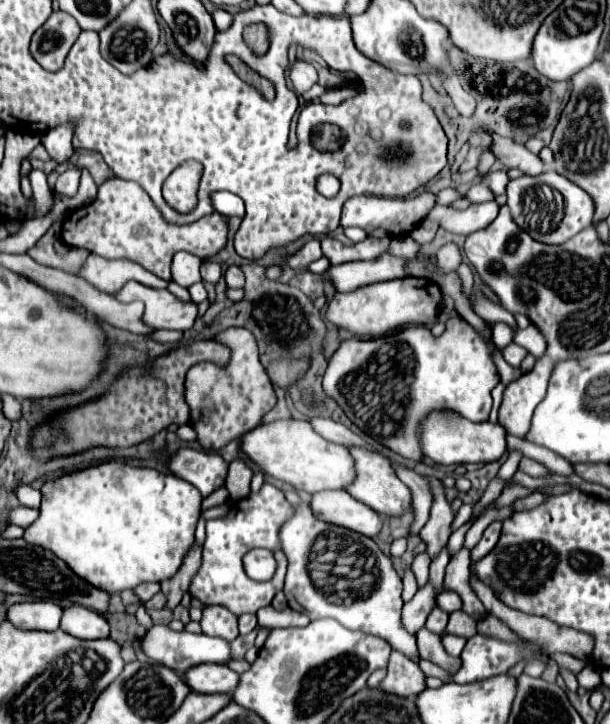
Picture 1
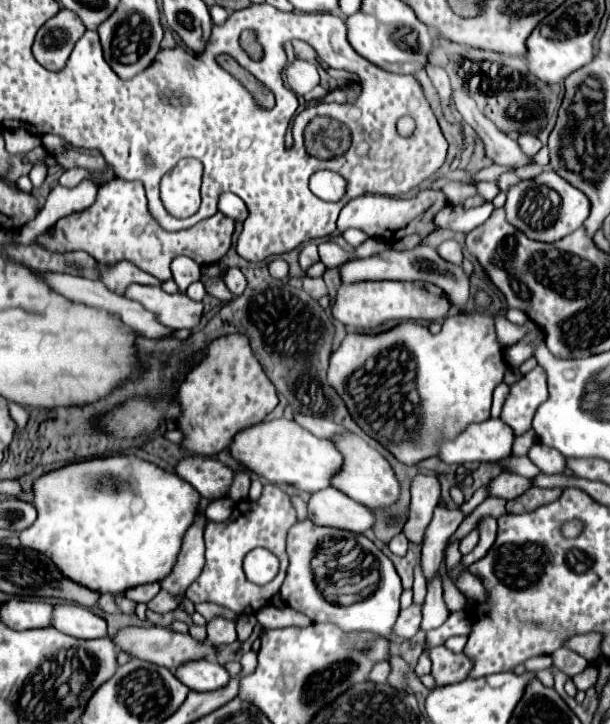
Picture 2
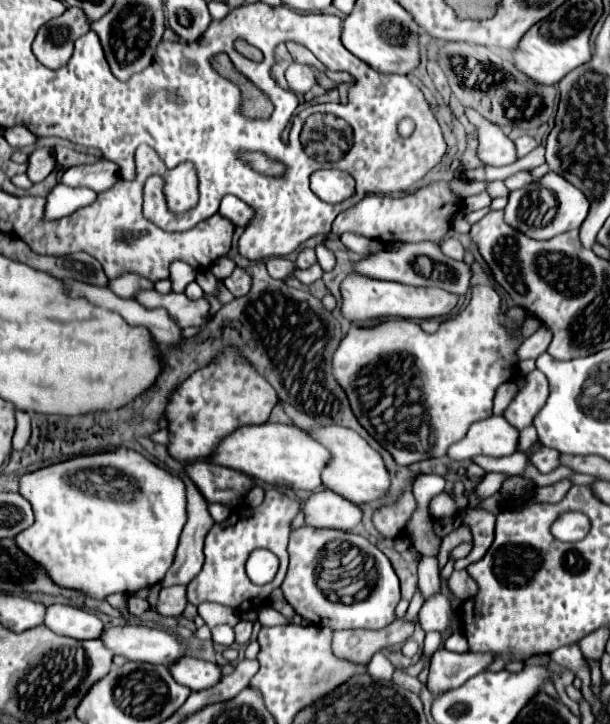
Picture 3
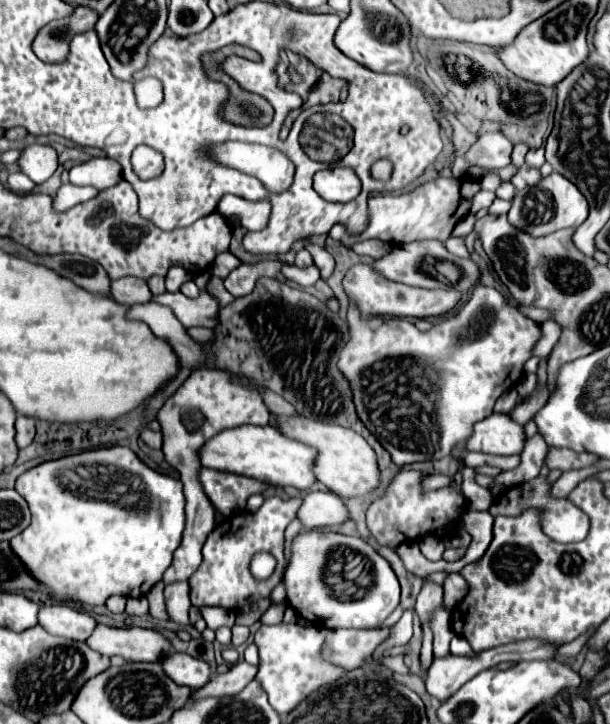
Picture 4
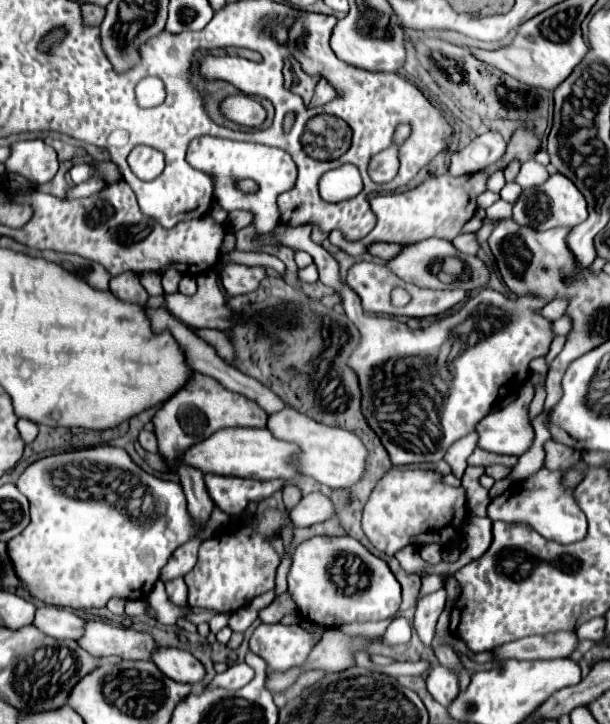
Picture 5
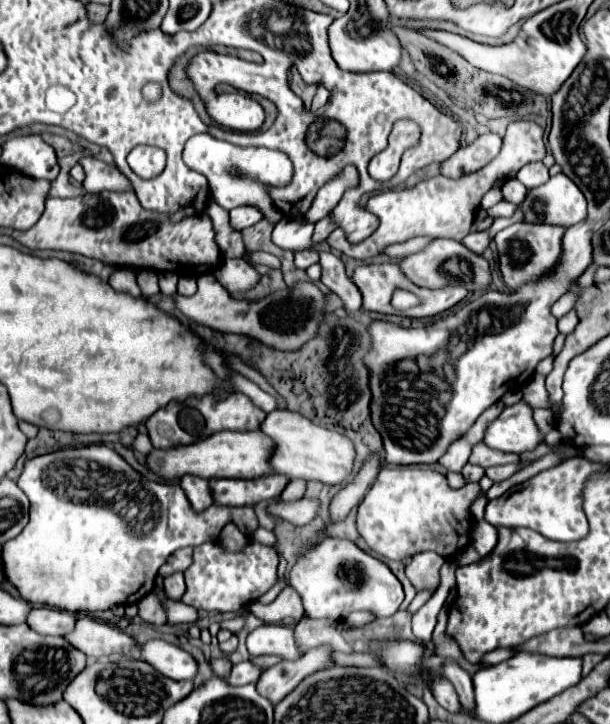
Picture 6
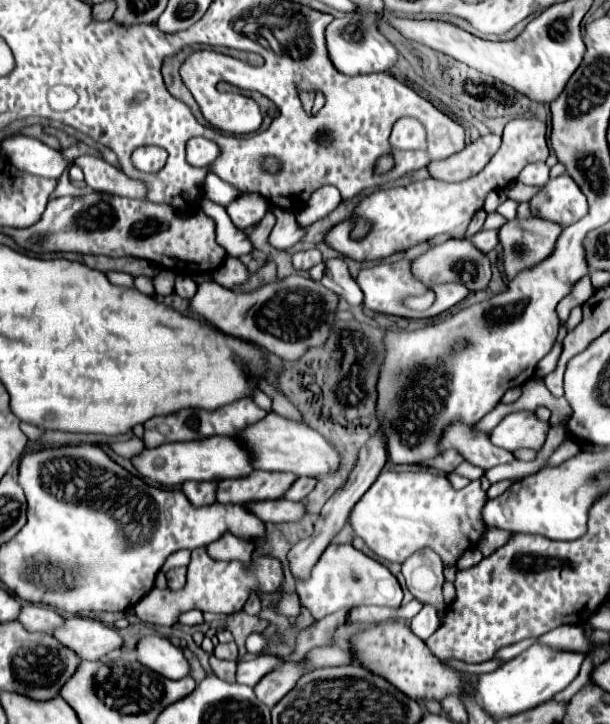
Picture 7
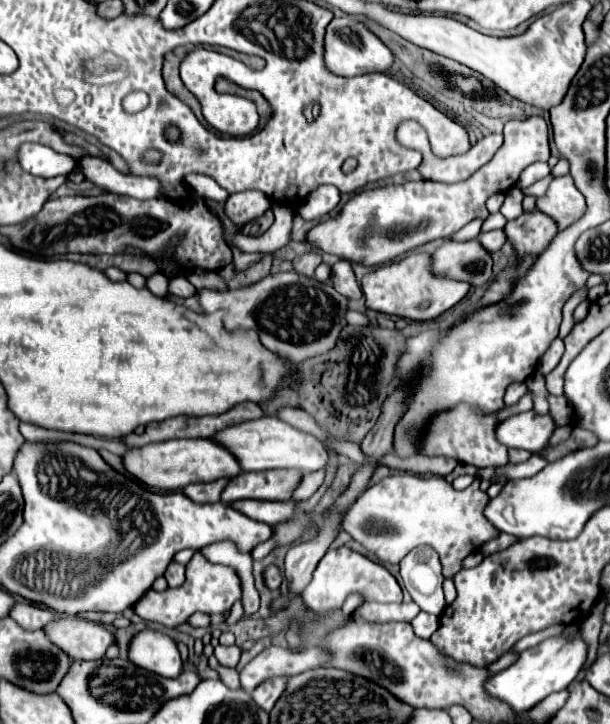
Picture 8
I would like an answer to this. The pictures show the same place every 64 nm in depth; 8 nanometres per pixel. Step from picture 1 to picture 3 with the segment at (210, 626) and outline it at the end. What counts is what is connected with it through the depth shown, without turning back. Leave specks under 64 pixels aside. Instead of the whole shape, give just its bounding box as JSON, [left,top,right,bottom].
[212,624,234,646]

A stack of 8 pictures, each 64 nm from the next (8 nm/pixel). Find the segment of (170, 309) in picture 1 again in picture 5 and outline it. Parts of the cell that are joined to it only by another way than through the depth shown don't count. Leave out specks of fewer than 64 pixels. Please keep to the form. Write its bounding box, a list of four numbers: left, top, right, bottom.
[164,274,228,328]

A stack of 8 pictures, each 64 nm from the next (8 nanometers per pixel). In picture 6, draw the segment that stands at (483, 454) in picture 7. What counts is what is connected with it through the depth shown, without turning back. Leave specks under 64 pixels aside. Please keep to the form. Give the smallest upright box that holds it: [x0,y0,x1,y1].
[470,442,520,468]

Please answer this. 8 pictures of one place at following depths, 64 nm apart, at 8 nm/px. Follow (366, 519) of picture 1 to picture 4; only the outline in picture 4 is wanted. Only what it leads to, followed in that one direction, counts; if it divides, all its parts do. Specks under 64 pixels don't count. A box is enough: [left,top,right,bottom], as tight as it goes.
[298,492,350,528]

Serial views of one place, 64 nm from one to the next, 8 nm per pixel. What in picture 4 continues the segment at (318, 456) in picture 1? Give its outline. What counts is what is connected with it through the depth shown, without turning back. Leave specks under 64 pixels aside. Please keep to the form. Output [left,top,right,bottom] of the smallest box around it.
[200,426,316,490]

